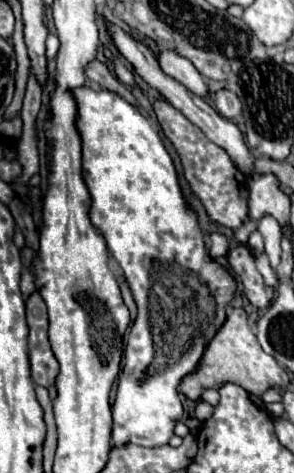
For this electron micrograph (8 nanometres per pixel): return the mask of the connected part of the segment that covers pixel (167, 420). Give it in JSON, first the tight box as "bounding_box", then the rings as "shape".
{"bounding_box":[71,85,235,447],"shape":[[[81,85],[71,89],[71,95],[77,103],[75,127],[83,145],[83,181],[91,195],[89,219],[93,227],[105,235],[107,249],[121,265],[139,307],[125,347],[125,367],[119,375],[113,403],[111,445],[125,447],[127,443],[139,443],[141,447],[159,447],[169,443],[175,423],[183,415],[177,393],[179,381],[195,369],[207,341],[211,341],[219,325],[223,325],[225,307],[235,291],[235,281],[207,255],[197,217],[185,205],[173,161],[149,119],[129,101],[107,89]]]}

